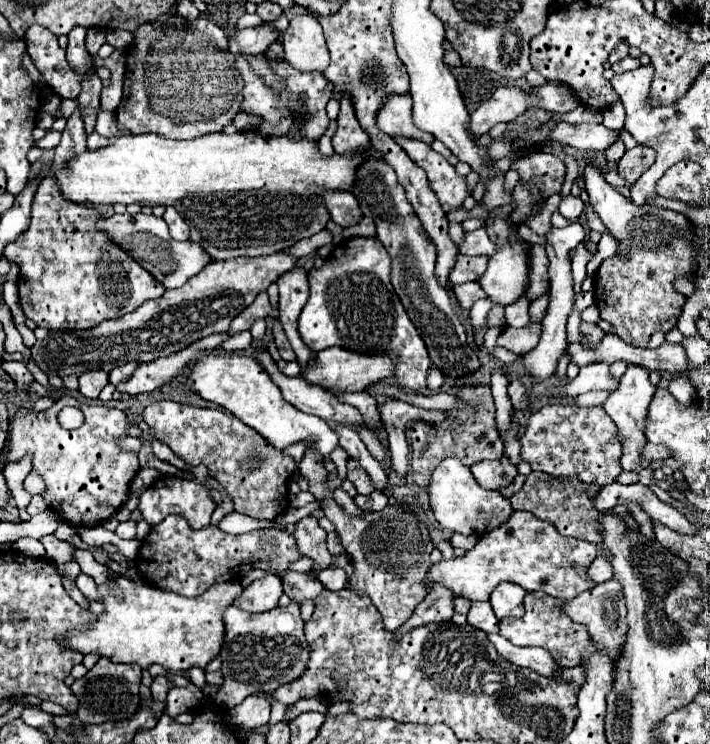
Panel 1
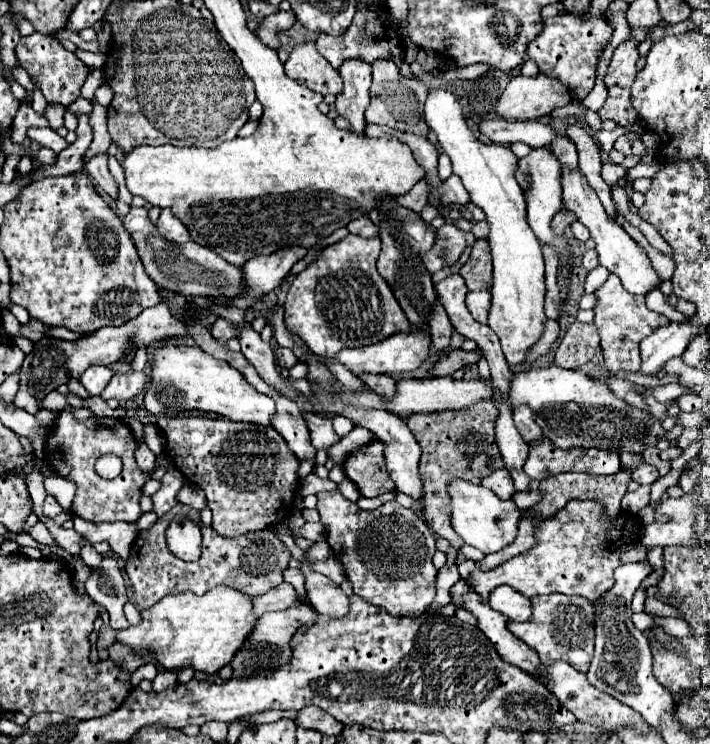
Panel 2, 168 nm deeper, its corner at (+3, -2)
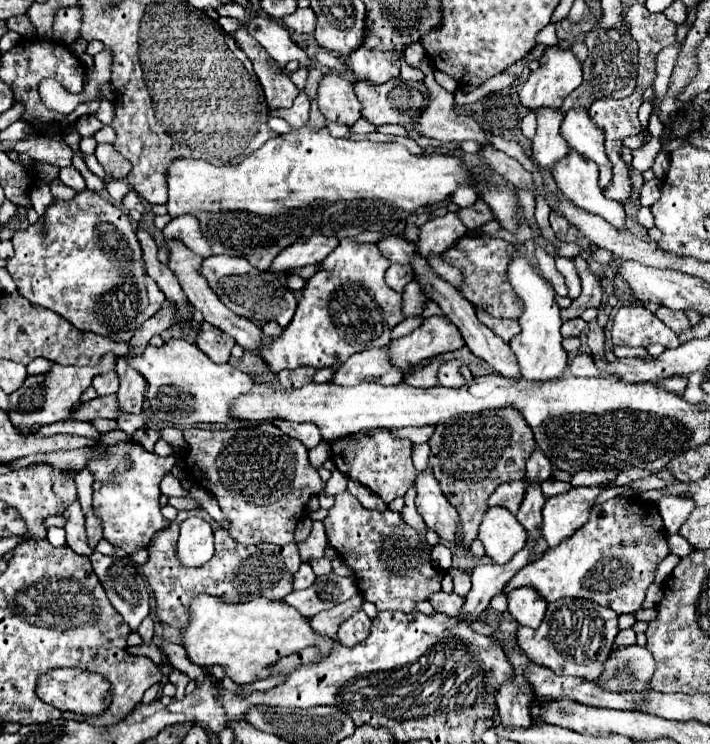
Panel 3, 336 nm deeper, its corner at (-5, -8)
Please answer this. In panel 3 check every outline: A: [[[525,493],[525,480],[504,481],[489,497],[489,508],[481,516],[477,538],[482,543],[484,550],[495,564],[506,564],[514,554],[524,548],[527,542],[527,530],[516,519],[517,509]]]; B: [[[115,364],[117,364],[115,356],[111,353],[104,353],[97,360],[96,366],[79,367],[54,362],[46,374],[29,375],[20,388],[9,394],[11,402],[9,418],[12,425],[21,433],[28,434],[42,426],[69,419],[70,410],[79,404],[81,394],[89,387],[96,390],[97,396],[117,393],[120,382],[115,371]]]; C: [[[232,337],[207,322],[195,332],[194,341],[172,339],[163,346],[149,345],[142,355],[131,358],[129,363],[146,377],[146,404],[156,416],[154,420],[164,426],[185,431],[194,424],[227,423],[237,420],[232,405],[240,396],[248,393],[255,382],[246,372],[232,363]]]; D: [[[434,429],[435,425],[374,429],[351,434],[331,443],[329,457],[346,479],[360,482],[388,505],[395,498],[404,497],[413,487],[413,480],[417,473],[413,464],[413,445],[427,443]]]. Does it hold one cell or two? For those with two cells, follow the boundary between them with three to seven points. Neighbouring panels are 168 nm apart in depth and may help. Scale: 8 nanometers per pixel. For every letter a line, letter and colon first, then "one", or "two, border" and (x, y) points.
A: two, border (489, 507), (501, 505), (515, 515)
B: two, border (114, 370), (98, 374), (91, 381), (91, 386)
C: two, border (193, 342), (214, 361), (219, 363), (231, 362)
D: two, border (387, 429), (389, 433), (396, 437), (406, 438), (412, 445)

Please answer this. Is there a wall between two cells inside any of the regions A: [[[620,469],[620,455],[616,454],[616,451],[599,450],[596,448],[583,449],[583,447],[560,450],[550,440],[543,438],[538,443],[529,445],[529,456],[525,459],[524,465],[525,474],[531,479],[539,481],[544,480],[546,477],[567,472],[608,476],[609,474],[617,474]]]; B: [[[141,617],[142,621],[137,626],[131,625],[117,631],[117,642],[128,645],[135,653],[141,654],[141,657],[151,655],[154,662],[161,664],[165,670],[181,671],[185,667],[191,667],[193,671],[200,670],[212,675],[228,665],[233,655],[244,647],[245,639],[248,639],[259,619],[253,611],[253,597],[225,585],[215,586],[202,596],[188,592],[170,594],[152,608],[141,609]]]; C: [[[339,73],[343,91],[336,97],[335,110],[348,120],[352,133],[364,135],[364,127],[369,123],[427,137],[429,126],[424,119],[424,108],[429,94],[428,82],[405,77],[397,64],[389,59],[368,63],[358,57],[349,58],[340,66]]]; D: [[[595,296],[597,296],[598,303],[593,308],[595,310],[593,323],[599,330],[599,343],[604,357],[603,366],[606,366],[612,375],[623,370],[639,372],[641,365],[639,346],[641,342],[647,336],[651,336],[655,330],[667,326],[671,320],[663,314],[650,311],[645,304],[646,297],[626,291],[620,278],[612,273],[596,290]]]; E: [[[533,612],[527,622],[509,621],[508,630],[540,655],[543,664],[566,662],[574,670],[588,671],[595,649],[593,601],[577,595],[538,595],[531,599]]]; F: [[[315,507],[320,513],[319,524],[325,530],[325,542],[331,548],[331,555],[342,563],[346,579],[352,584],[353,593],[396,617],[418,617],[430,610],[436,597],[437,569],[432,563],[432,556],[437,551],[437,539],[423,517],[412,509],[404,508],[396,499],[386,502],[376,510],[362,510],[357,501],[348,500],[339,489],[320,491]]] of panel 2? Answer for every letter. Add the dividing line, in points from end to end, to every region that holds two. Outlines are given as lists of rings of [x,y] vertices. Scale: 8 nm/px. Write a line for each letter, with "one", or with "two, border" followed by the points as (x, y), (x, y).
A: one
B: one
C: two, border (371, 63), (372, 80), (368, 90), (369, 102), (363, 114), (363, 118), (367, 122)
D: one
E: one
F: one

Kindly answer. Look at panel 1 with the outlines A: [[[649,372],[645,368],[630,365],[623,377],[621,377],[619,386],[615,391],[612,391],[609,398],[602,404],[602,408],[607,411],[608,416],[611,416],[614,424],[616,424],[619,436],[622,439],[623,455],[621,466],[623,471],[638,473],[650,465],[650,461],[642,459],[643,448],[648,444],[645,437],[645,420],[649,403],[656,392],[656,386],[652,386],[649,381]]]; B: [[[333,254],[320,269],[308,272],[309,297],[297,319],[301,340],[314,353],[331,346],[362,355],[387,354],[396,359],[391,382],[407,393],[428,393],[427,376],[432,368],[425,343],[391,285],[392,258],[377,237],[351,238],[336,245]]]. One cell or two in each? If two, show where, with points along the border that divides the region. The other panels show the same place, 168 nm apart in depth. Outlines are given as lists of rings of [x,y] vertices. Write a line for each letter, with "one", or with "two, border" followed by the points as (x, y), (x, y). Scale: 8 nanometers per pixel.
A: one
B: one

